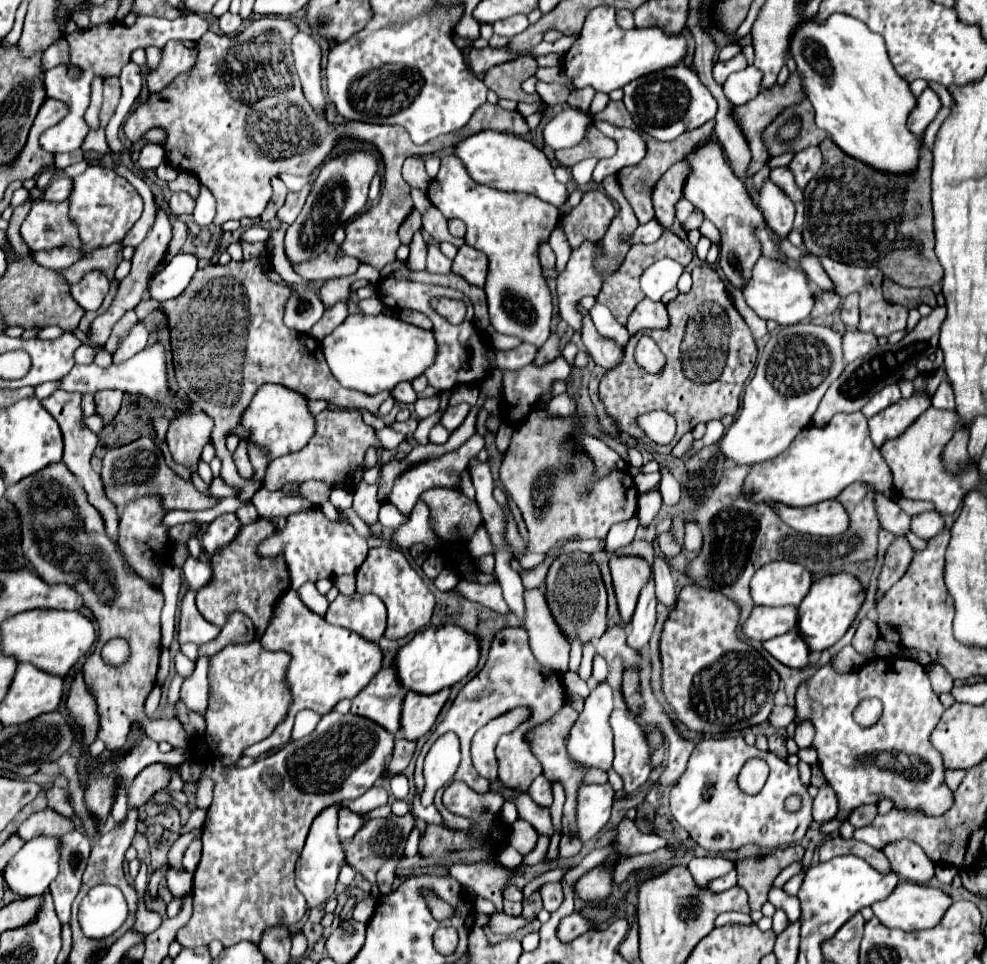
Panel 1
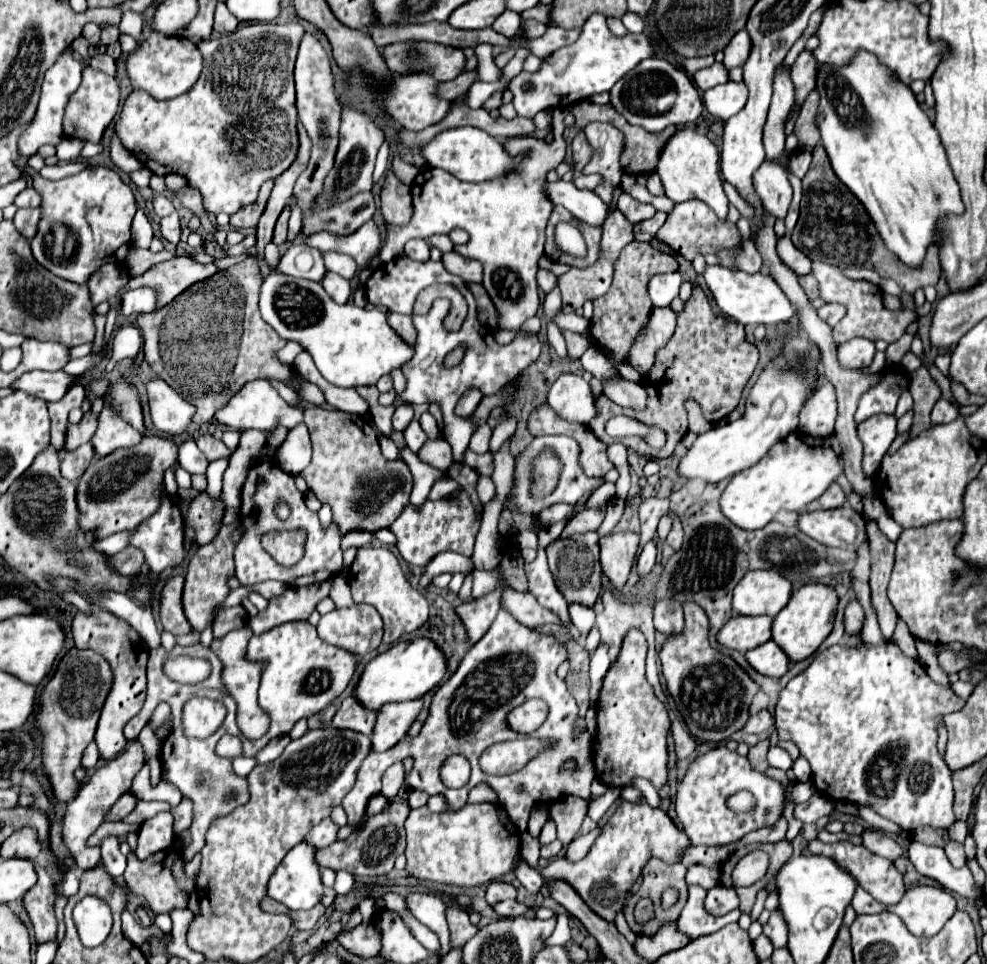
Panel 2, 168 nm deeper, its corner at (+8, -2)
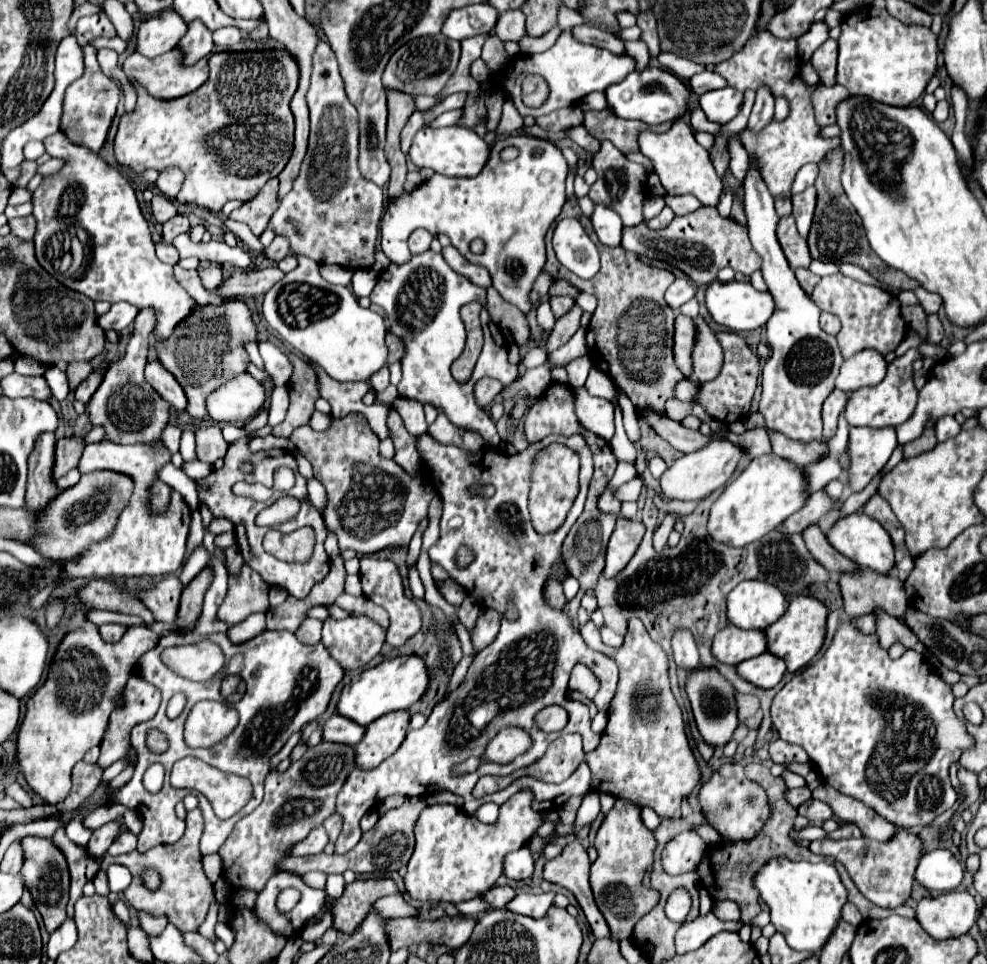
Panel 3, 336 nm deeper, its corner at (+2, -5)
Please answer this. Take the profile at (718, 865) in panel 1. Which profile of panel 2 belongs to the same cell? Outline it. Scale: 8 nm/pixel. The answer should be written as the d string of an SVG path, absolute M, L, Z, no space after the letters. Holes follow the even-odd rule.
M691 884L687 888L687 892L689 892L687 902L679 916L679 928L685 934L689 934L691 940L705 936L705 934L713 934L727 924L736 923L741 916L741 910L733 910L721 918L715 918L715 916L707 914L707 910L703 908L703 888L701 886Z

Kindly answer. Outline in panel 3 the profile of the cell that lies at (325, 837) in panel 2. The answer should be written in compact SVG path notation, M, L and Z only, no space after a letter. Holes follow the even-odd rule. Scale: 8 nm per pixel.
M317 827L317 829L313 829L303 841L295 843L287 853L289 853L291 857L293 857L293 855L297 855L297 857L315 855L315 853L321 853L325 845L327 845L327 833L325 833L323 827Z

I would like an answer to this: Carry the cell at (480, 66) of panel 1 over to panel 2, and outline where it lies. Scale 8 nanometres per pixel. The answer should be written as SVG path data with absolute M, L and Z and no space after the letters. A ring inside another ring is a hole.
M405 42L385 46L389 70L413 70L413 66L433 66L439 82L457 78L465 68L465 54L453 46L437 46L431 42Z

